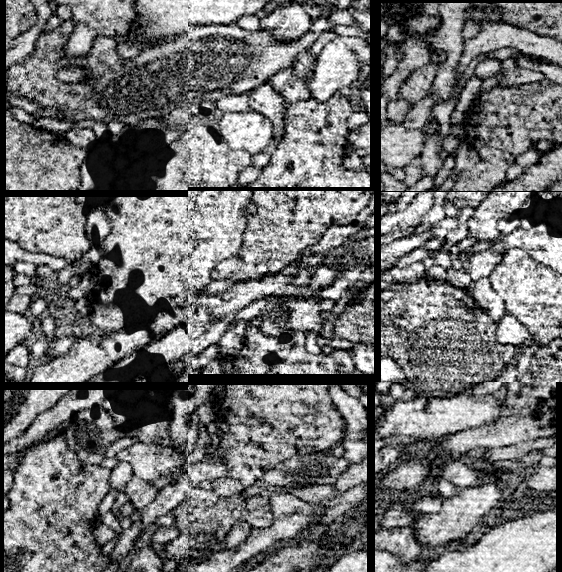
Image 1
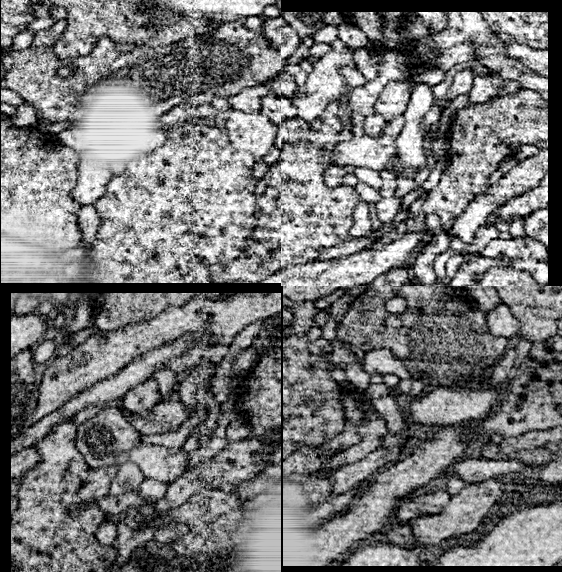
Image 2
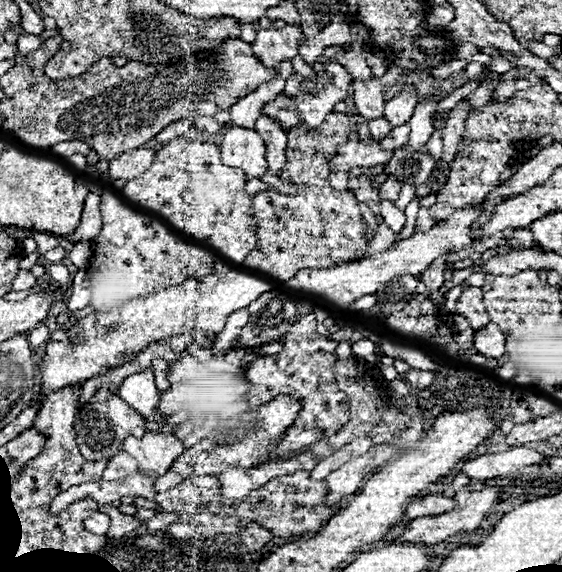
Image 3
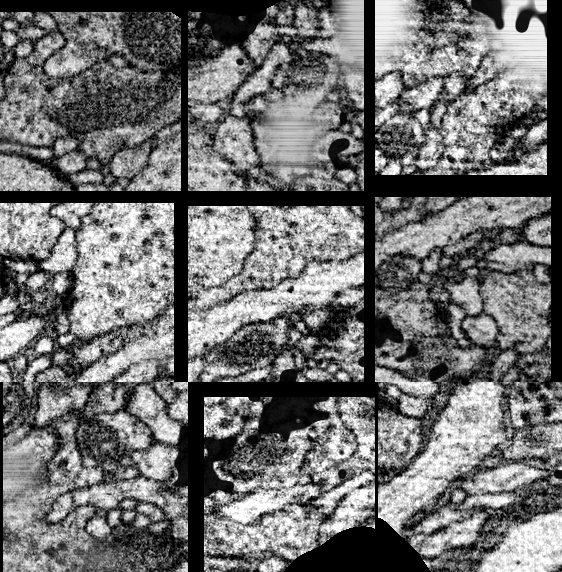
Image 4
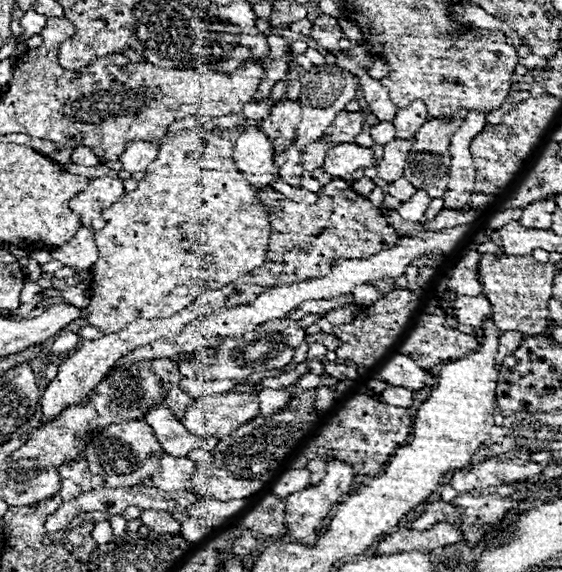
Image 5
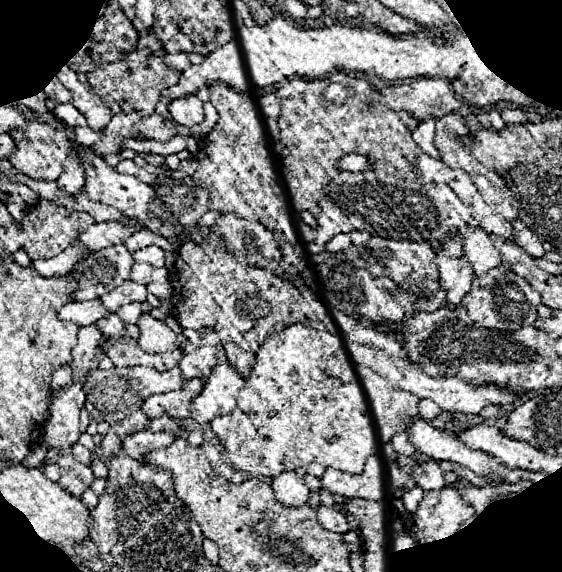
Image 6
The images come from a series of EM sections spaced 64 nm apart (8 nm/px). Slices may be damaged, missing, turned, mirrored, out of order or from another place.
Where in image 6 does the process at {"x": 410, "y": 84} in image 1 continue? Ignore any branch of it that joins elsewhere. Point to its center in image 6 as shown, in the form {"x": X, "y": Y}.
{"x": 82, "y": 313}

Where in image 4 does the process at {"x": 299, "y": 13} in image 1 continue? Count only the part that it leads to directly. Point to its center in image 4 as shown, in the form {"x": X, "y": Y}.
{"x": 259, "y": 38}

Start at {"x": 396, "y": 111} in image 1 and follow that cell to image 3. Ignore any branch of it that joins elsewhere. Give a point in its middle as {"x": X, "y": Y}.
{"x": 379, "y": 127}

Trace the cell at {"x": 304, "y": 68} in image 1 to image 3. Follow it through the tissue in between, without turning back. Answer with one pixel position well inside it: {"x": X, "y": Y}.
{"x": 293, "y": 85}

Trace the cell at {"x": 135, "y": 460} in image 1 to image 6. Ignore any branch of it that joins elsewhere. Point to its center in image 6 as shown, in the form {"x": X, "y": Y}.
{"x": 483, "y": 254}

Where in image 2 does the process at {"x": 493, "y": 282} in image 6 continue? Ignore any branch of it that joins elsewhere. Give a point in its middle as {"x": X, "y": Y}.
{"x": 106, "y": 436}

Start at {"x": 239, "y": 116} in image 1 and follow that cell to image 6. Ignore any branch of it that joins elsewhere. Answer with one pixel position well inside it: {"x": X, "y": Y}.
{"x": 217, "y": 397}

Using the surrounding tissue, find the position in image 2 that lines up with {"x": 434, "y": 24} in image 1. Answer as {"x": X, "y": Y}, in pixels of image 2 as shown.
{"x": 413, "y": 33}

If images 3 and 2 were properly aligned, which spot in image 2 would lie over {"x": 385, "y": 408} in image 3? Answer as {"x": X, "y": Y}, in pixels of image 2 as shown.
{"x": 377, "y": 420}

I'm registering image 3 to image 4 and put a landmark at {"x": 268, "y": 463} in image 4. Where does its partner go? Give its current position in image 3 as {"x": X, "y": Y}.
{"x": 257, "y": 438}

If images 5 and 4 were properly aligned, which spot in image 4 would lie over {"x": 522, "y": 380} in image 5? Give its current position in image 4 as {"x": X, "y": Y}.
{"x": 534, "y": 388}

